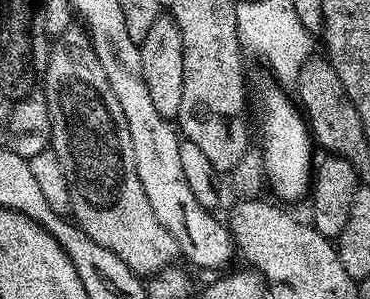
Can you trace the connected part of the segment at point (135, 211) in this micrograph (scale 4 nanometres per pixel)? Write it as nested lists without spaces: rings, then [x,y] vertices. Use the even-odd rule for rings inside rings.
[[[70,27],[56,36],[47,55],[43,86],[51,120],[49,148],[57,155],[57,159],[61,159],[61,167],[65,170],[74,223],[94,243],[113,251],[135,274],[147,279],[174,266],[181,254],[173,235],[161,227],[157,215],[153,215],[153,207],[149,207],[145,187],[141,187],[141,178],[137,176],[137,163],[133,163],[129,123],[125,123],[125,114],[121,112],[121,103],[117,103],[117,95],[113,95],[113,87],[109,87],[109,79],[105,79],[105,67],[101,67],[101,59],[97,59],[93,51],[86,28],[78,28]]]

